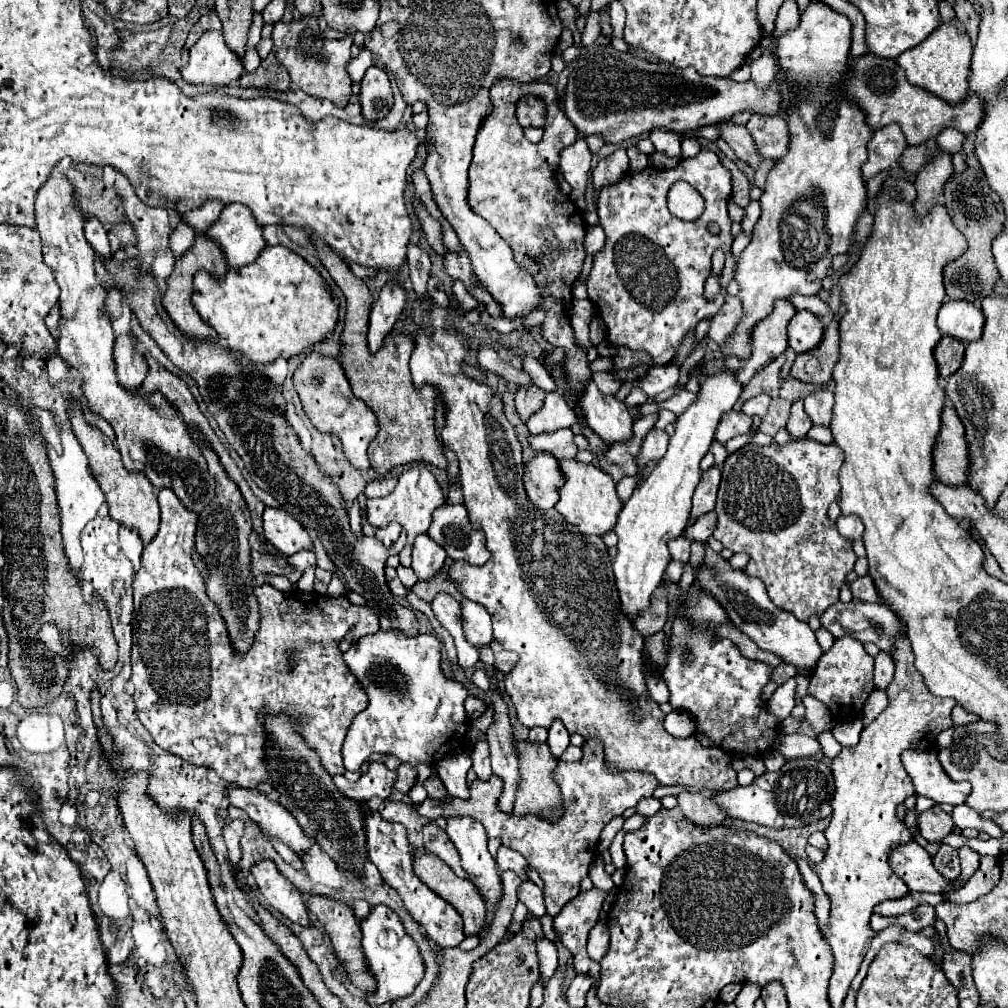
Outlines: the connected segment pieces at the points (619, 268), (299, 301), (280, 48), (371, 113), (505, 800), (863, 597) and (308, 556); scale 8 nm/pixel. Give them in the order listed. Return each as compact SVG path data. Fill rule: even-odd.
M702 149L692 159L682 159L676 169L662 171L646 167L600 191L598 215L606 233L606 245L594 255L592 273L584 283L588 287L588 299L606 325L610 345L642 351L652 359L652 365L668 365L676 357L686 333L696 329L702 319L718 313L736 263L732 255L734 237L726 211L730 195L730 171L708 149ZM676 181L690 183L704 197L706 209L696 221L682 221L668 211L666 193ZM710 221L720 225L720 235L708 233ZM718 247L726 253L726 265L720 273L722 291L714 299L706 299L704 283L712 275L710 259Z
M268 245L252 265L230 267L224 275L224 281L212 279L212 275L206 271L198 271L194 277L192 303L200 317L218 333L220 339L224 339L230 351L238 351L254 365L262 367L276 361L278 357L290 359L294 355L300 355L304 349L332 335L338 321L338 303L324 285L326 281L322 279L322 275L300 255L280 245Z
M302 19L302 21L292 21L288 25L276 23L272 31L272 41L274 41L272 53L286 67L292 83L296 83L298 89L302 89L312 97L328 99L342 109L348 105L348 99L352 95L350 91L352 79L346 73L346 63L350 61L352 37L326 41L318 29L316 19Z
M372 65L362 79L360 103L362 103L362 115L368 121L378 121L386 117L388 111L392 109L390 79L386 71L380 69L378 65Z
M498 689L490 693L490 707L494 711L494 721L486 731L490 743L492 771L504 781L504 791L498 801L498 807L506 813L512 811L516 787L518 787L518 753L512 741L512 725L508 717L508 707Z
M868 575L858 577L856 581L852 581L852 583L850 583L850 589L852 589L852 595L858 597L860 601L868 601L868 603L870 603L870 601L872 601L872 603L882 601L882 603L884 603L884 599L880 597L874 581L872 581Z
M300 551L300 553L292 555L288 561L294 565L294 569L300 569L300 571L306 571L308 567L316 565L316 557L314 557L314 551Z

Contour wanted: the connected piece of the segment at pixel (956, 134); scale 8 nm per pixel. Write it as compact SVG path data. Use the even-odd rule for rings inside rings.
M946 127L942 129L938 135L936 135L936 143L942 151L954 155L954 153L960 153L962 151L962 145L966 141L966 135L954 127Z

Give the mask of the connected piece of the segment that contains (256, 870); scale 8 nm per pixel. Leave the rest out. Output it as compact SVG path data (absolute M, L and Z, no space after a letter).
M272 861L256 863L252 867L252 875L258 883L260 893L276 911L280 911L292 923L298 923L298 925L310 923L310 915L302 903L300 891L276 869Z

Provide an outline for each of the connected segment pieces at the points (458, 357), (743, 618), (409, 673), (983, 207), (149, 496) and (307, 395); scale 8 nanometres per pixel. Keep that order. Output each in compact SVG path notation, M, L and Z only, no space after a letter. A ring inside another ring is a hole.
M418 299L416 307L412 309L412 319L418 323L418 331L414 333L416 347L410 359L414 385L422 387L424 383L430 383L442 393L446 403L446 425L442 429L442 439L444 445L458 455L464 505L474 527L486 533L486 547L491 553L490 561L482 567L472 567L470 563L452 563L450 577L466 599L480 603L490 613L494 639L500 641L504 649L516 651L520 655L514 671L510 671L504 679L510 699L516 705L520 723L528 729L548 729L554 719L562 719L568 733L580 733L584 739L602 739L606 763L610 767L620 771L632 769L652 773L660 785L685 785L698 789L706 787L716 791L734 789L738 785L736 771L732 769L730 757L722 753L722 749L706 749L694 741L694 737L678 739L664 729L664 713L650 697L642 673L644 639L634 629L632 621L622 617L622 605L608 549L602 537L582 535L556 509L540 511L530 505L522 485L522 447L504 415L502 399L496 397L486 385L480 385L462 373L462 357L468 353L468 341L454 329L450 311L438 307L434 301ZM424 323L434 327L432 337L424 333Z
M706 545L704 551L704 563L696 569L696 581L706 589L706 593L714 593L718 601L722 601L722 607L726 609L726 615L730 617L732 625L738 627L744 635L748 635L760 649L772 651L778 655L784 663L790 663L798 669L798 673L810 675L810 671L816 667L822 649L816 641L814 631L808 623L798 621L792 613L786 613L784 609L778 609L768 593L764 583L758 577L750 577L744 571L732 569L730 563L716 551L712 551Z
M378 631L350 647L344 661L370 699L368 707L354 717L344 739L342 757L346 767L362 765L372 753L394 755L414 767L420 761L434 765L451 752L448 746L466 741L464 701L468 691L442 673L442 643L434 635L404 637L402 633Z
M968 167L962 175L950 177L948 183L944 185L944 207L948 209L948 215L952 217L958 231L962 231L968 241L968 251L962 257L958 257L956 261L952 261L950 265L946 265L946 269L944 269L946 297L950 301L954 301L954 299L980 301L980 299L992 295L992 287L1000 279L990 247L992 247L994 237L998 237L998 233L1002 233L1002 225L1004 225L1002 201L1000 201L998 193L994 193L990 189L988 181L974 175L974 169Z
M78 409L74 413L70 413L70 419L72 419L74 435L78 437L82 449L88 457L90 471L94 473L94 479L100 483L100 489L106 495L106 501L110 507L110 517L116 519L118 523L128 525L134 531L138 531L144 543L152 541L154 533L158 531L158 525L160 525L160 511L158 511L158 499L154 495L154 487L148 481L148 477L144 473L126 471L114 443L100 429L86 423L86 419L82 417L82 413L78 413Z
M310 351L294 371L292 379L298 397L302 401L304 413L308 415L312 425L320 433L332 433L340 439L342 451L354 469L368 469L370 461L366 449L378 433L378 423L372 409L364 401L354 397L342 365L334 357L326 357L318 351Z

